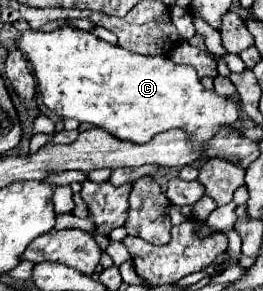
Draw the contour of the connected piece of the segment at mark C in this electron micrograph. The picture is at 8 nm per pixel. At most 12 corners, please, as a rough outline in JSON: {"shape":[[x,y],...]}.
{"shape":[[88,30],[16,38],[44,104],[138,144],[238,104]]}

